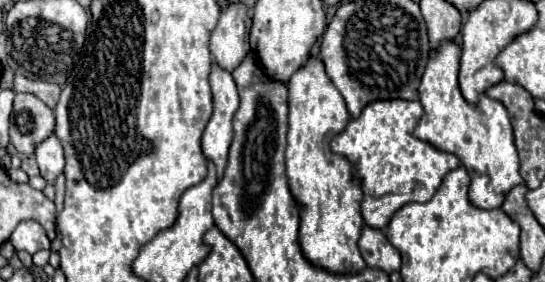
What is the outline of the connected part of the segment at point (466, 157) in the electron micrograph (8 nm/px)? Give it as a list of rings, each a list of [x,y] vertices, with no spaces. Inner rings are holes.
[[[442,43],[430,55],[418,89],[424,115],[414,129],[414,137],[440,151],[456,155],[470,175],[470,203],[478,209],[490,211],[502,207],[512,187],[524,185],[524,179],[520,177],[520,159],[514,147],[512,123],[504,105],[500,105],[500,101],[488,99],[486,95],[480,97],[478,105],[470,105],[462,97],[458,87],[458,59],[460,47],[456,43]]]

